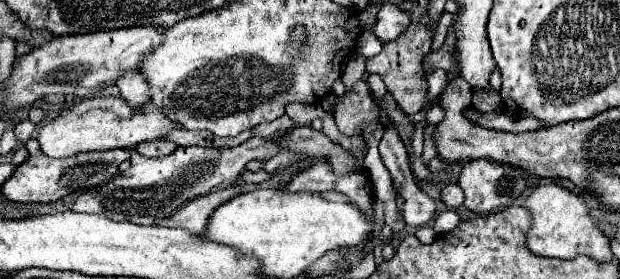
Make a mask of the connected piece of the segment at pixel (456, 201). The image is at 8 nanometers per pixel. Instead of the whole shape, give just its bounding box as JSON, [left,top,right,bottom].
[442,183,464,207]

